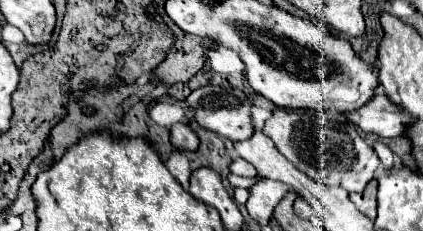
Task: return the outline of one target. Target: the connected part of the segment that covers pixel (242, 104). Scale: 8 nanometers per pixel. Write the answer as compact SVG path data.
M203 86L203 88L193 90L185 98L185 104L187 104L187 108L193 110L193 118L203 130L217 134L223 140L237 142L237 140L247 140L253 134L253 124L249 118L251 102L241 90L225 90L219 86Z

